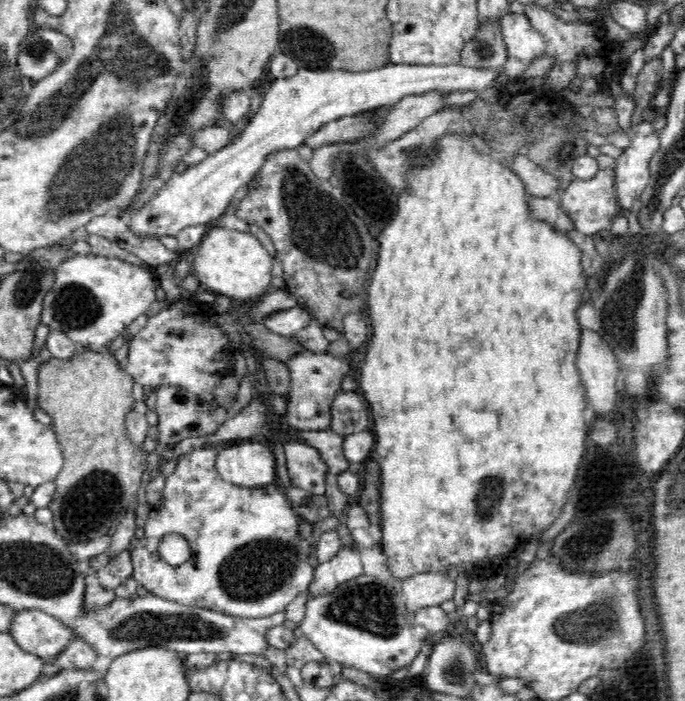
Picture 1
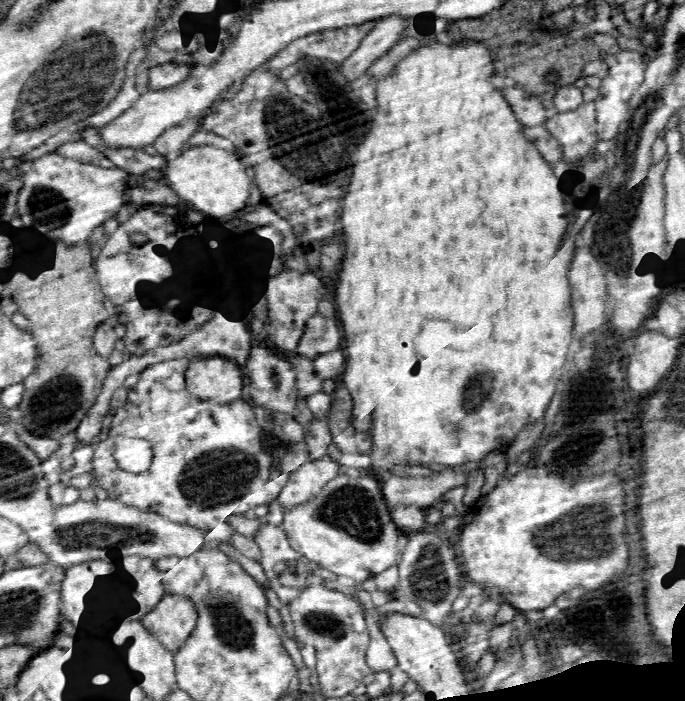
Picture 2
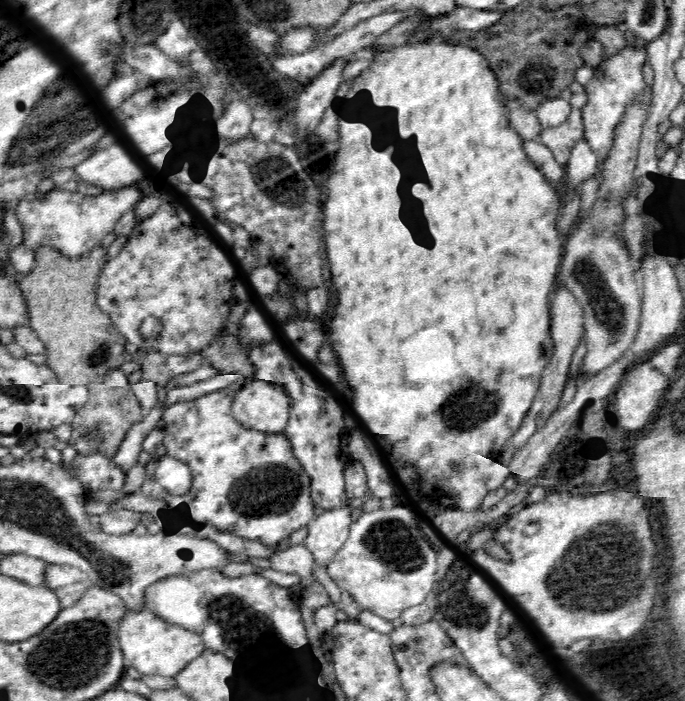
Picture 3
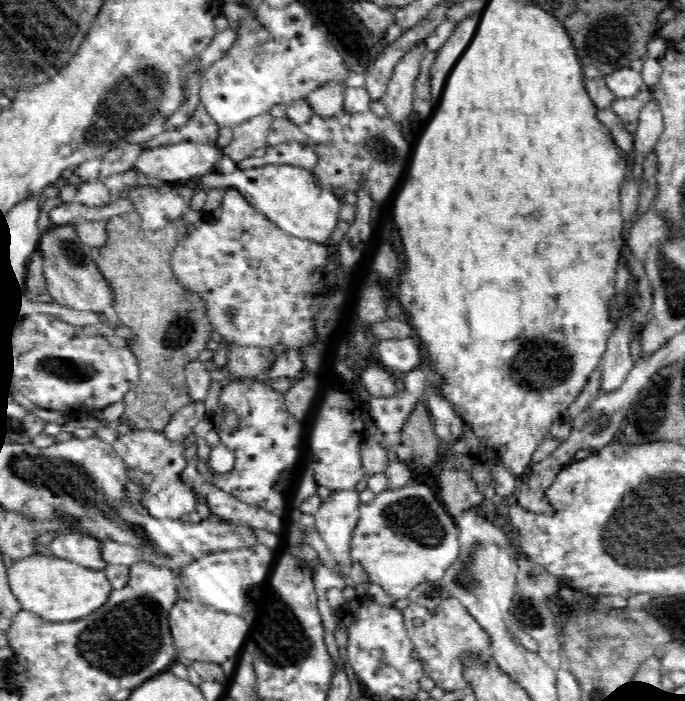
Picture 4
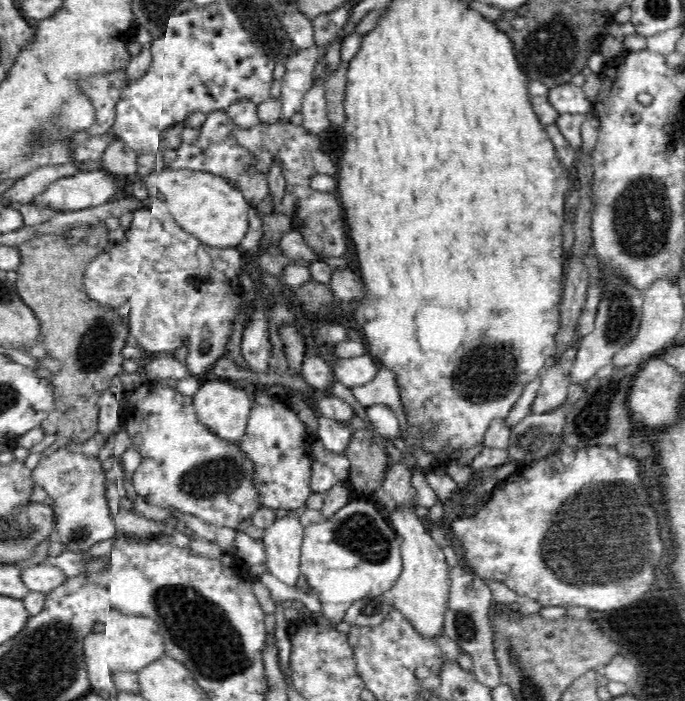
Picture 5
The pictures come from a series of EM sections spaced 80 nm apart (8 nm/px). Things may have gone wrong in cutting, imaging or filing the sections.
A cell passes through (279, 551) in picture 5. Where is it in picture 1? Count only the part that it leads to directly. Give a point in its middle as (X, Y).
(346, 565)

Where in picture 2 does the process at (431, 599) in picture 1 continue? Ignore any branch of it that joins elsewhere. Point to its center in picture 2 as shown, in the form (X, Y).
(420, 492)

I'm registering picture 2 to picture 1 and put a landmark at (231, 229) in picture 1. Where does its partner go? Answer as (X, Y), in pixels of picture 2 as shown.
(210, 141)

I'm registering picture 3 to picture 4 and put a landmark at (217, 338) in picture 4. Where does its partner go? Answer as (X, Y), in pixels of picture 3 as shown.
(136, 350)

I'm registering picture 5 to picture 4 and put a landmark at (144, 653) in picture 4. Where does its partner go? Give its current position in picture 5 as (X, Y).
(56, 680)

